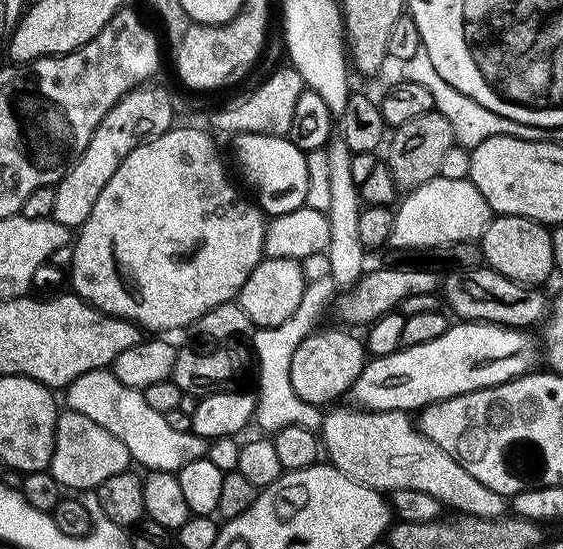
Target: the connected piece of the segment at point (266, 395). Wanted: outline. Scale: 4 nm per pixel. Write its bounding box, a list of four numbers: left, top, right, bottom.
[250,283,337,433]

